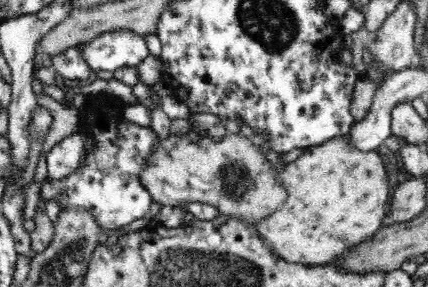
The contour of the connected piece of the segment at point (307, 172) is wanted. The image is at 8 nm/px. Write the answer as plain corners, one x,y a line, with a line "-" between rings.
340,134
334,138
328,138
320,146
306,148
300,158
284,166
284,172
280,178
290,188
290,198
286,204
282,204
270,218
266,218
258,228
260,234
264,234
278,252
278,258
302,264
302,266
328,266
334,256
342,254
350,246
378,234
382,230
382,218
390,212
390,186
388,186
388,174
382,162
382,156
376,150
362,150
358,144
354,144
350,134

